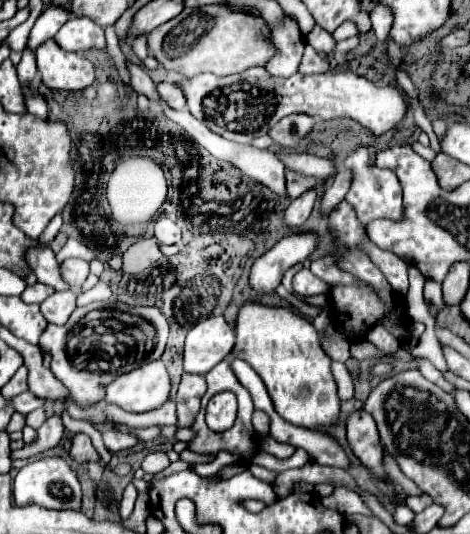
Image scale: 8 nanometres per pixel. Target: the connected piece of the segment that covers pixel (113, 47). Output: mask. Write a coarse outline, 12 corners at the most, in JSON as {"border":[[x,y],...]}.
{"border":[[113,27],[105,29],[107,51],[115,59],[123,83],[127,81],[127,71],[123,67],[125,55],[119,49],[119,37]]}

